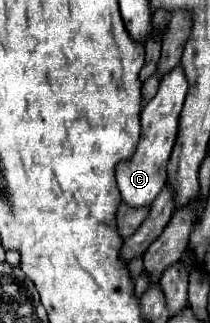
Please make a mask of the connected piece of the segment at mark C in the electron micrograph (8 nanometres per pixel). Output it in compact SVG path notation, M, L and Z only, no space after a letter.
M181 66L169 72L163 80L161 86L151 102L147 102L139 114L141 120L141 138L137 144L137 150L133 158L119 162L115 168L117 176L117 188L121 192L123 204L131 208L141 208L141 206L151 206L161 188L167 182L167 158L171 156L175 138L177 138L177 124L179 124L179 114L183 106L183 98L187 94L187 78L183 78Z

